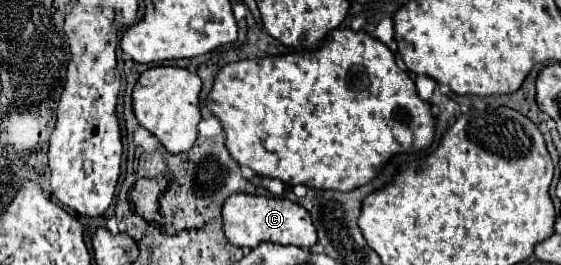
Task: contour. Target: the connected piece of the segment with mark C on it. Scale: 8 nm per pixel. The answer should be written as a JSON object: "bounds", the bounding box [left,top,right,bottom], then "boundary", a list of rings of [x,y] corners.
{"bounds":[221,192,317,248],"boundary":[[[237,192],[223,202],[221,218],[223,218],[225,238],[239,248],[255,248],[263,240],[275,244],[293,244],[299,248],[311,248],[313,242],[317,240],[317,232],[309,218],[309,212],[287,198],[265,198],[265,196]]]}

